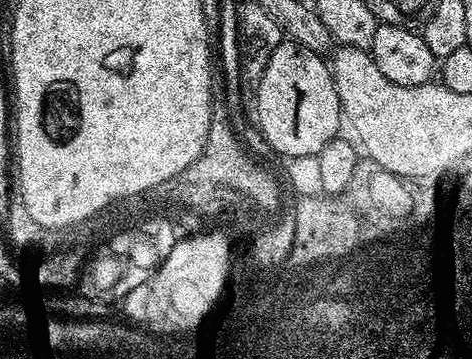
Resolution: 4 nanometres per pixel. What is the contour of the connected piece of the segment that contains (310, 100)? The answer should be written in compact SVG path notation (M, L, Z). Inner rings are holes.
M282 40L268 54L259 76L255 124L278 155L285 159L312 157L338 136L343 110L333 82L333 70L322 54L296 41Z

